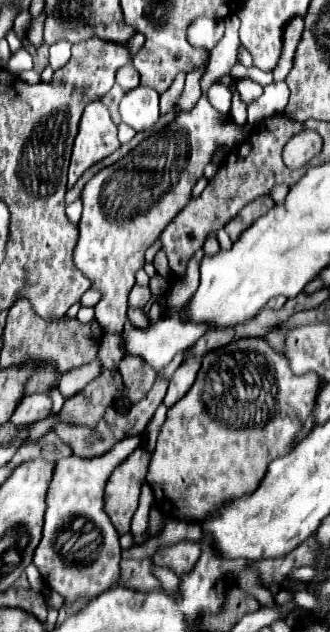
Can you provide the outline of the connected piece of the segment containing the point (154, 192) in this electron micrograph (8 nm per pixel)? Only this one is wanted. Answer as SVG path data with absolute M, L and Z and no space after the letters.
M202 95L202 99L194 105L190 111L178 111L174 121L170 121L164 129L144 139L138 147L134 147L126 159L104 167L100 173L96 173L82 191L82 219L78 223L80 239L74 251L74 263L76 267L92 279L92 287L102 293L102 301L94 307L96 321L106 333L122 333L126 323L126 305L128 305L128 293L134 287L134 273L144 265L144 251L160 237L160 233L166 229L166 225L178 215L180 209L186 207L190 201L192 187L202 177L204 167L210 163L212 153L220 146L239 146L248 139L250 125L238 127L232 119L222 117Z

